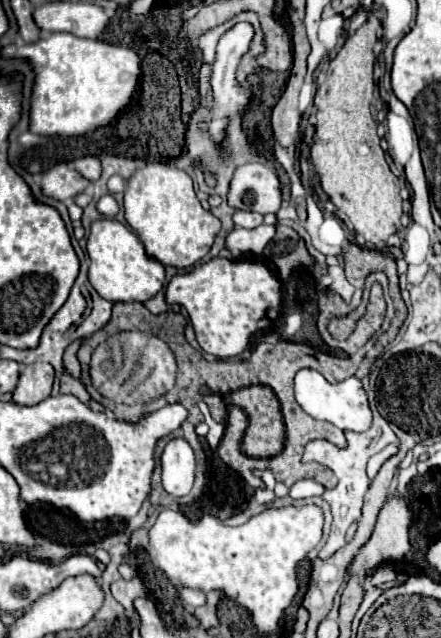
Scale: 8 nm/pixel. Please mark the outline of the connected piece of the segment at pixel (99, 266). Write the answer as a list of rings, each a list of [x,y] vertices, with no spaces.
[[[97,219],[91,223],[91,231],[87,237],[87,255],[91,259],[89,281],[95,287],[95,291],[109,301],[141,301],[143,303],[163,289],[163,283],[165,283],[163,265],[155,257],[149,257],[139,237],[129,227],[119,223],[117,219]]]

